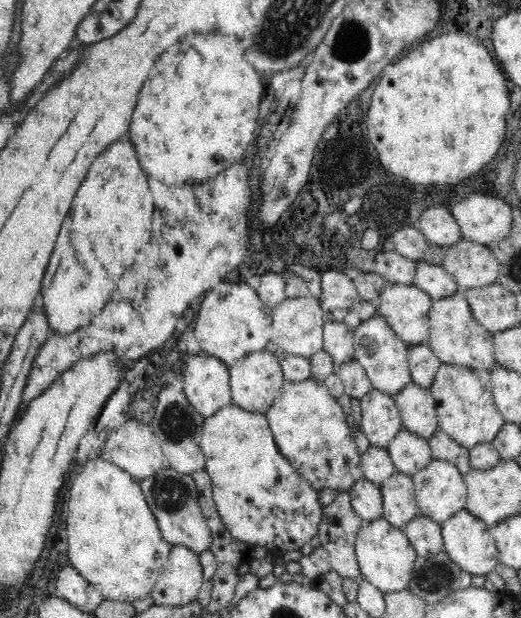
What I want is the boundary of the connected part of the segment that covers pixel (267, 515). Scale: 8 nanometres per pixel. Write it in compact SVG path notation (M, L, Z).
M235 404L220 408L204 419L199 439L206 459L205 471L212 481L213 499L221 521L231 536L253 547L264 546L277 556L310 544L318 534L322 520L323 506L319 502L321 492L315 491L311 484L299 476L291 462L278 451L265 414L249 412Z

